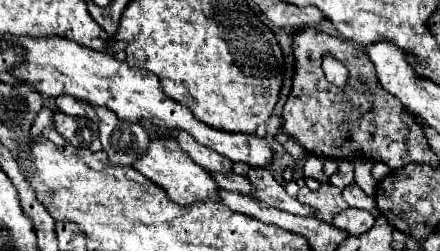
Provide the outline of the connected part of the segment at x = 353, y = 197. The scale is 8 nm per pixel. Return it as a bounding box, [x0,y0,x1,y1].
[343,185,377,217]

